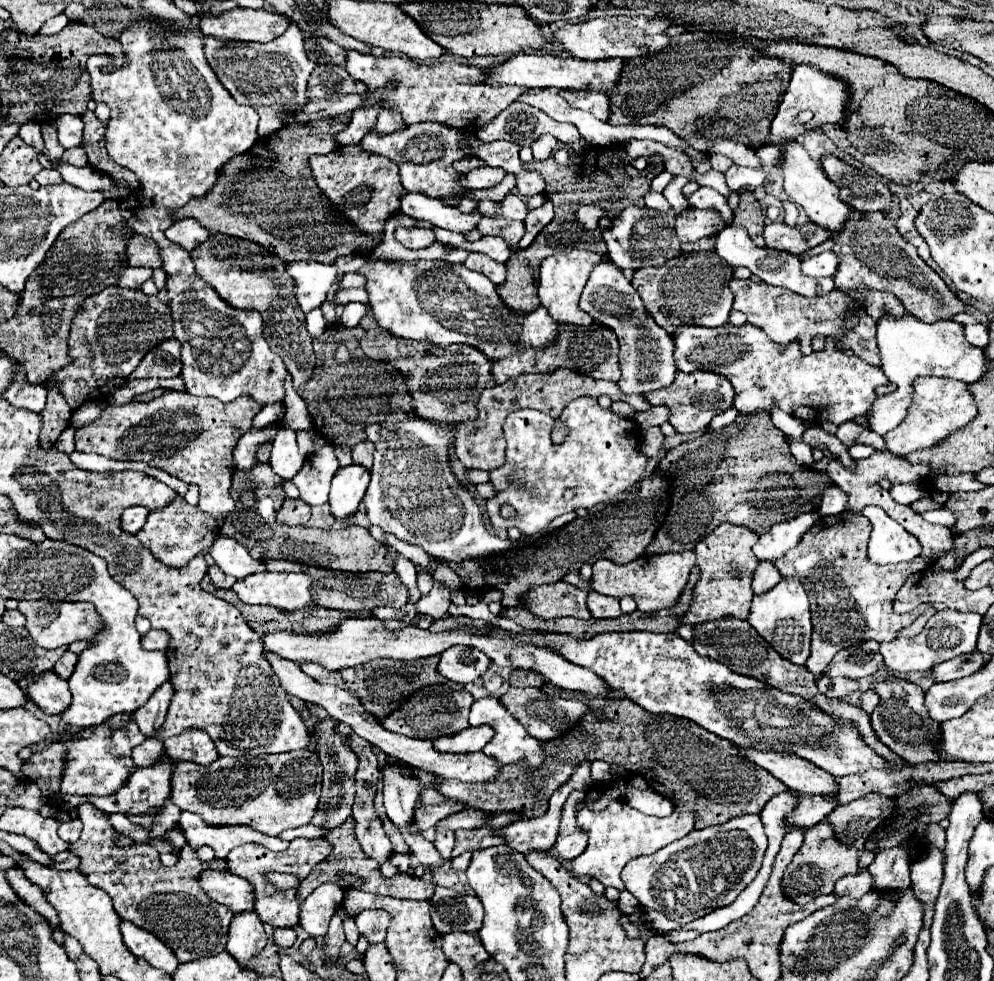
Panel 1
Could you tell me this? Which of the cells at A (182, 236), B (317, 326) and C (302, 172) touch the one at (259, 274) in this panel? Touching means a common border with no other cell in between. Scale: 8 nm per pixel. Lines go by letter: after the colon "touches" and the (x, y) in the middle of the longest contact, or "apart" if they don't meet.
A: touches (200, 243)
B: touches (308, 331)
C: touches (253, 241)

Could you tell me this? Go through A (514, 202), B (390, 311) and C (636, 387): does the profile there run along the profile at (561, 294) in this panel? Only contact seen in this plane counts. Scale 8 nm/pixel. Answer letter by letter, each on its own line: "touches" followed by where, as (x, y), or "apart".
A: apart
B: touches (549, 314)
C: touches (583, 290)

